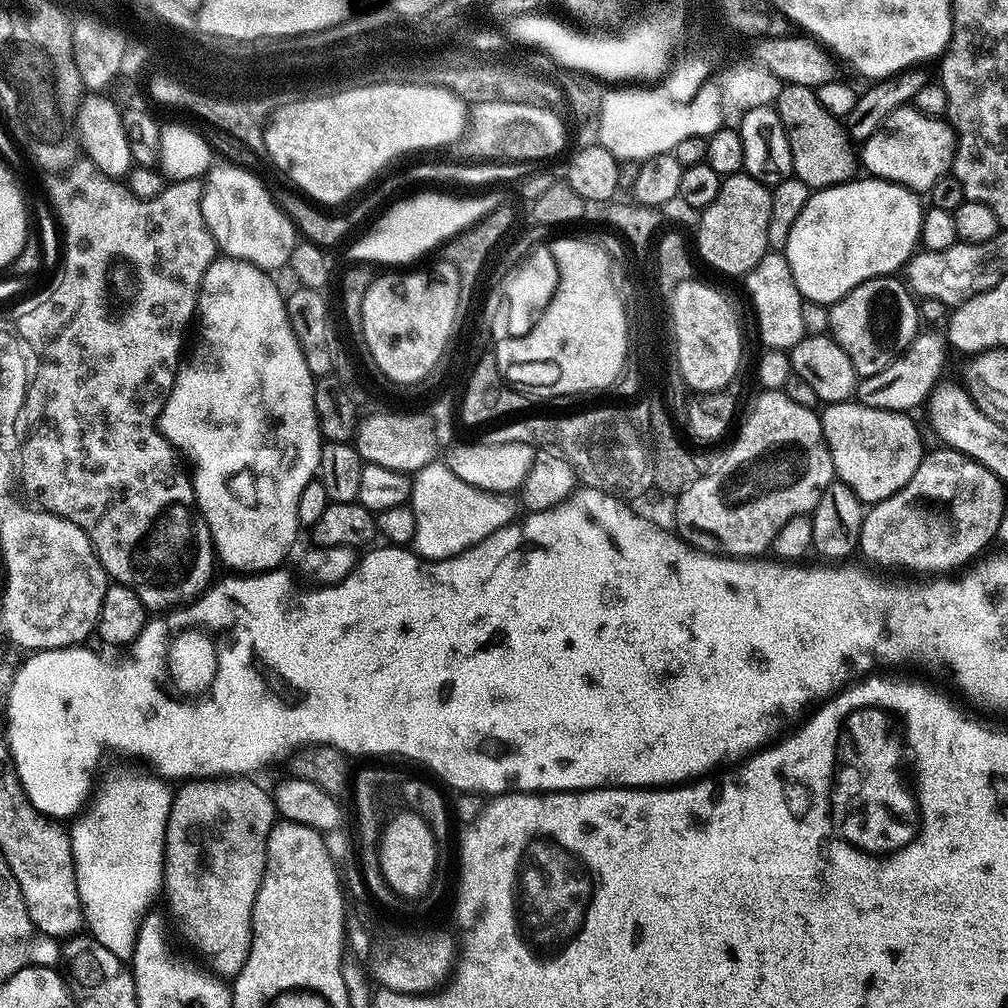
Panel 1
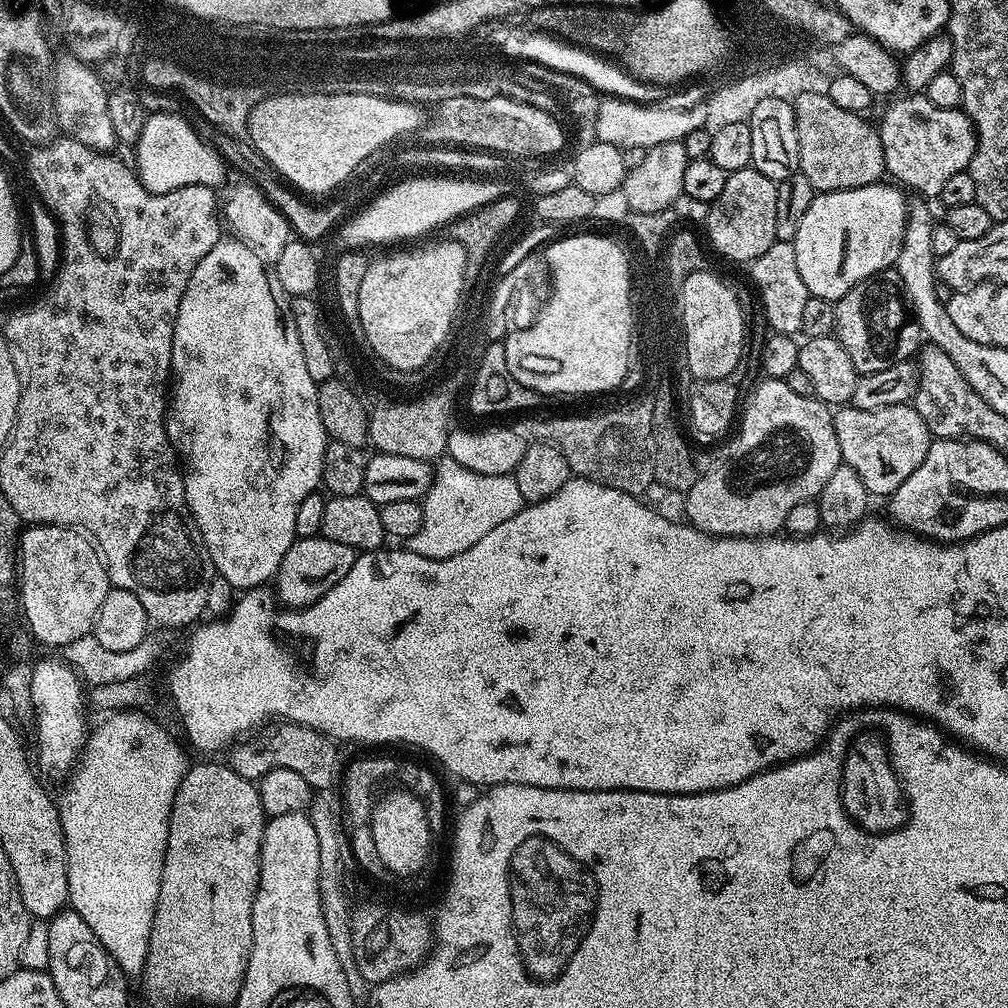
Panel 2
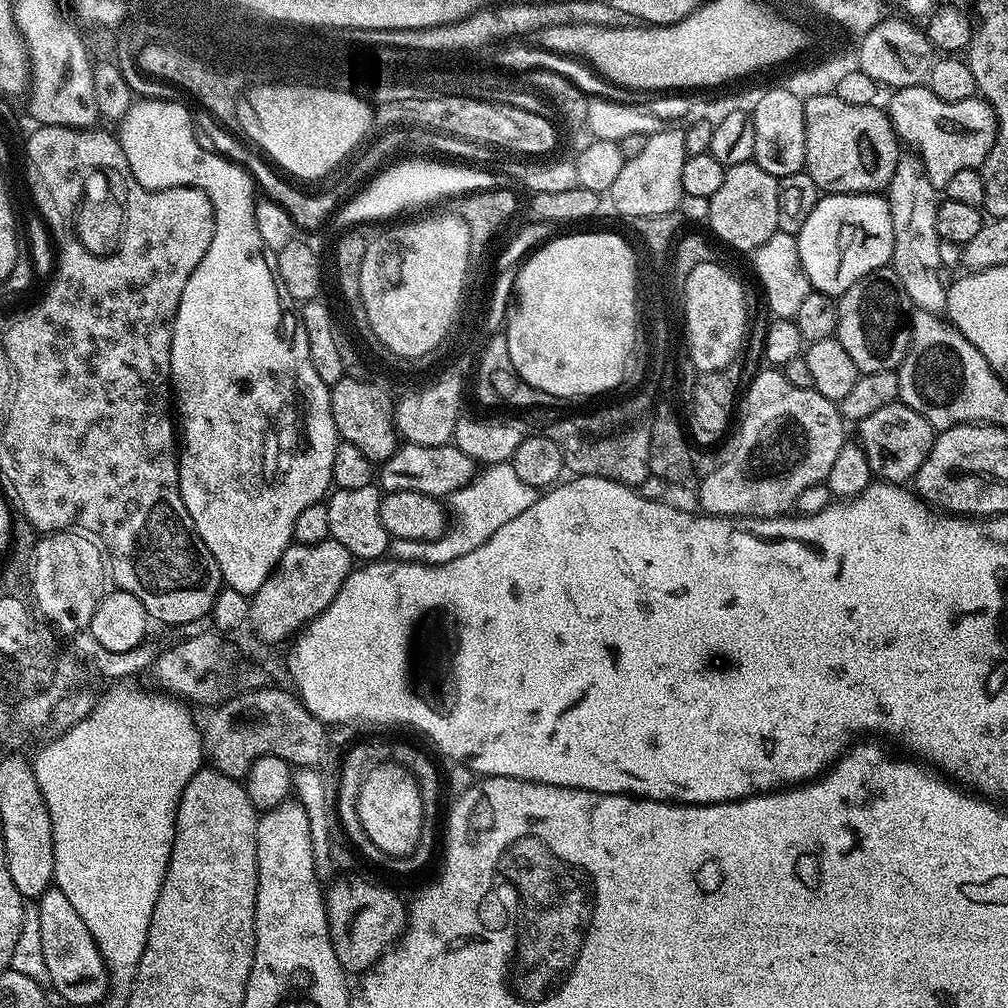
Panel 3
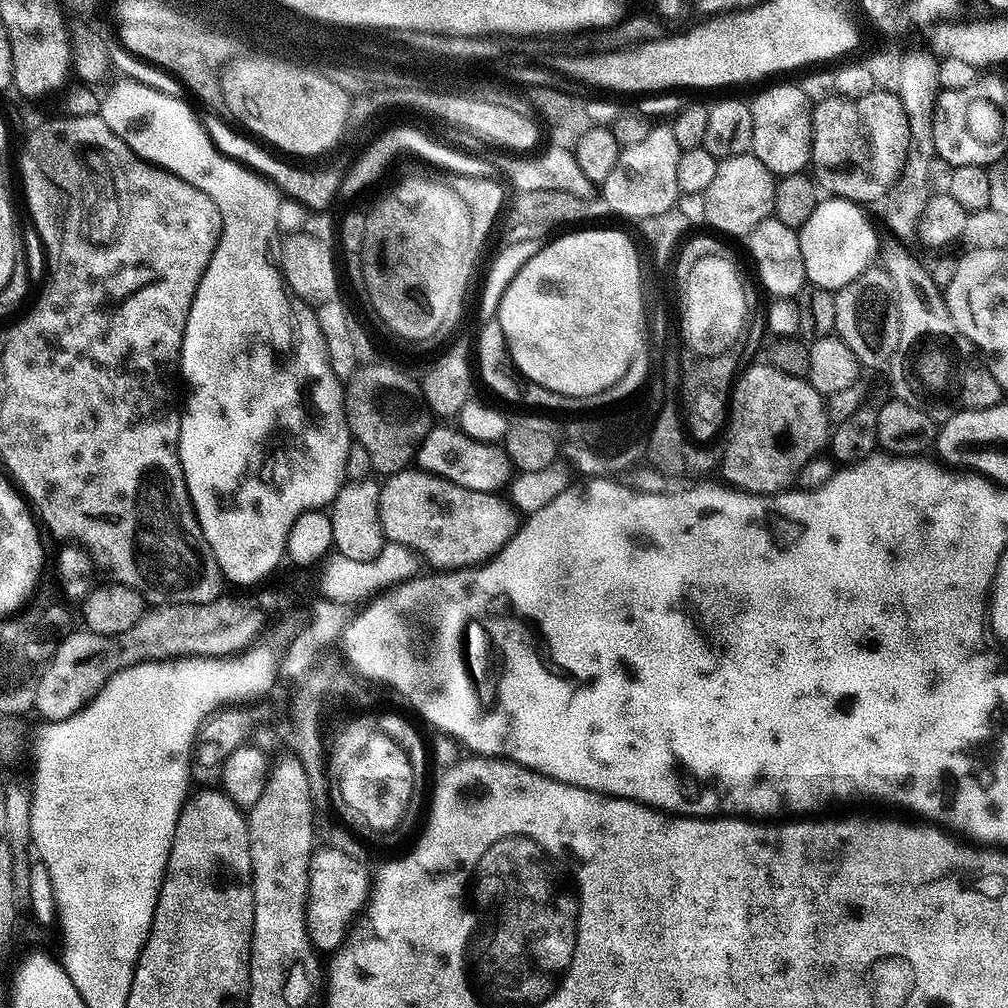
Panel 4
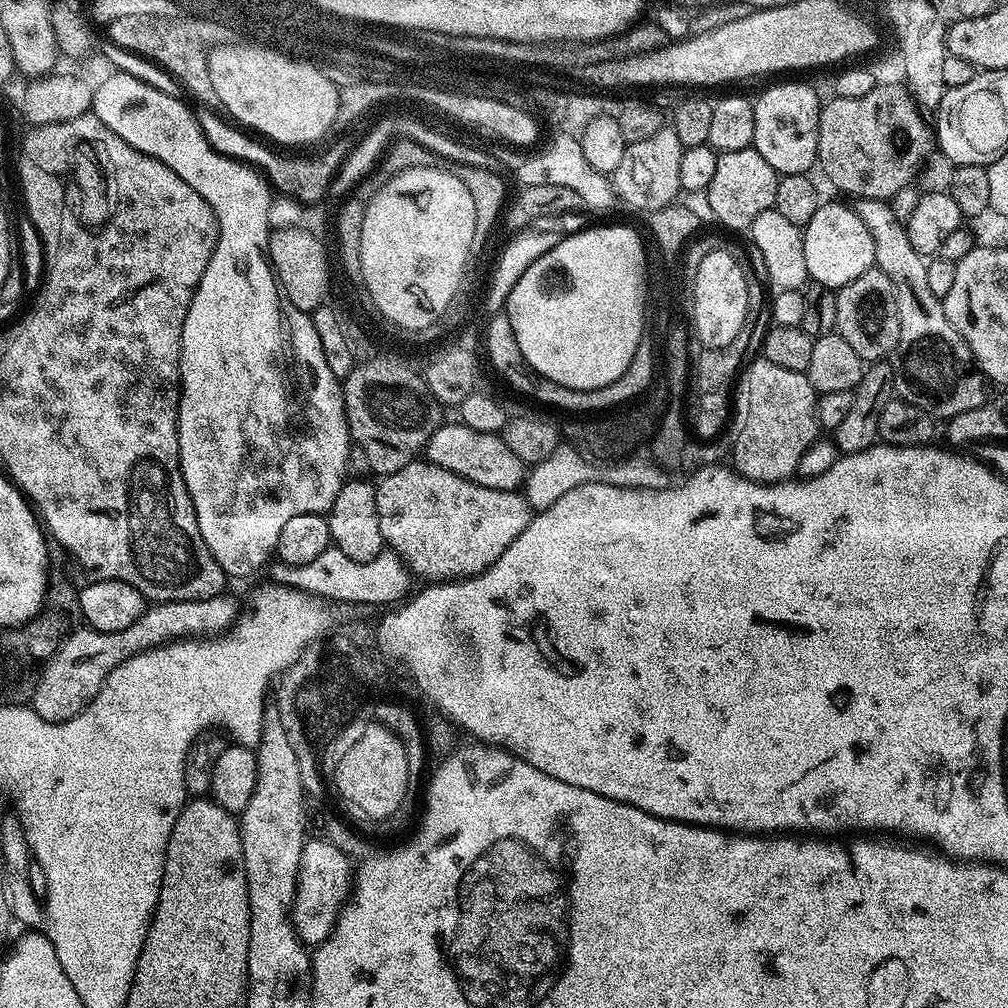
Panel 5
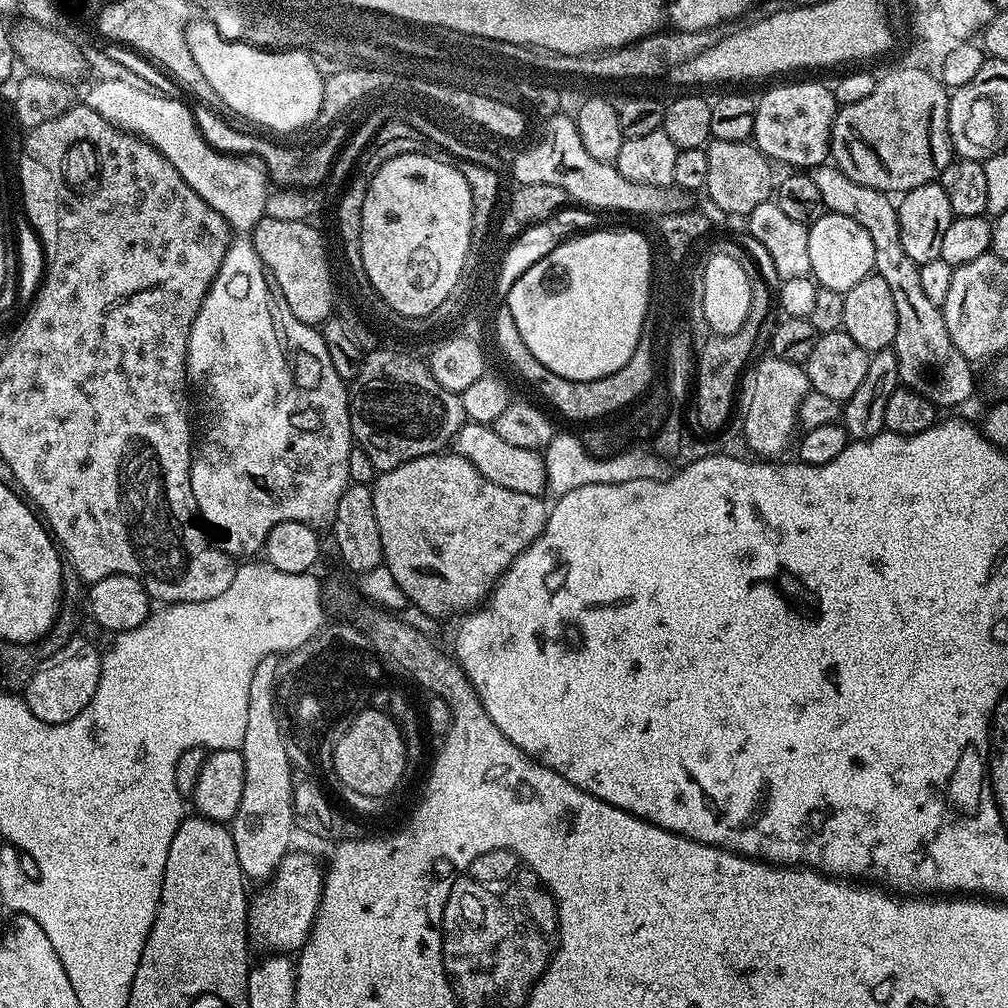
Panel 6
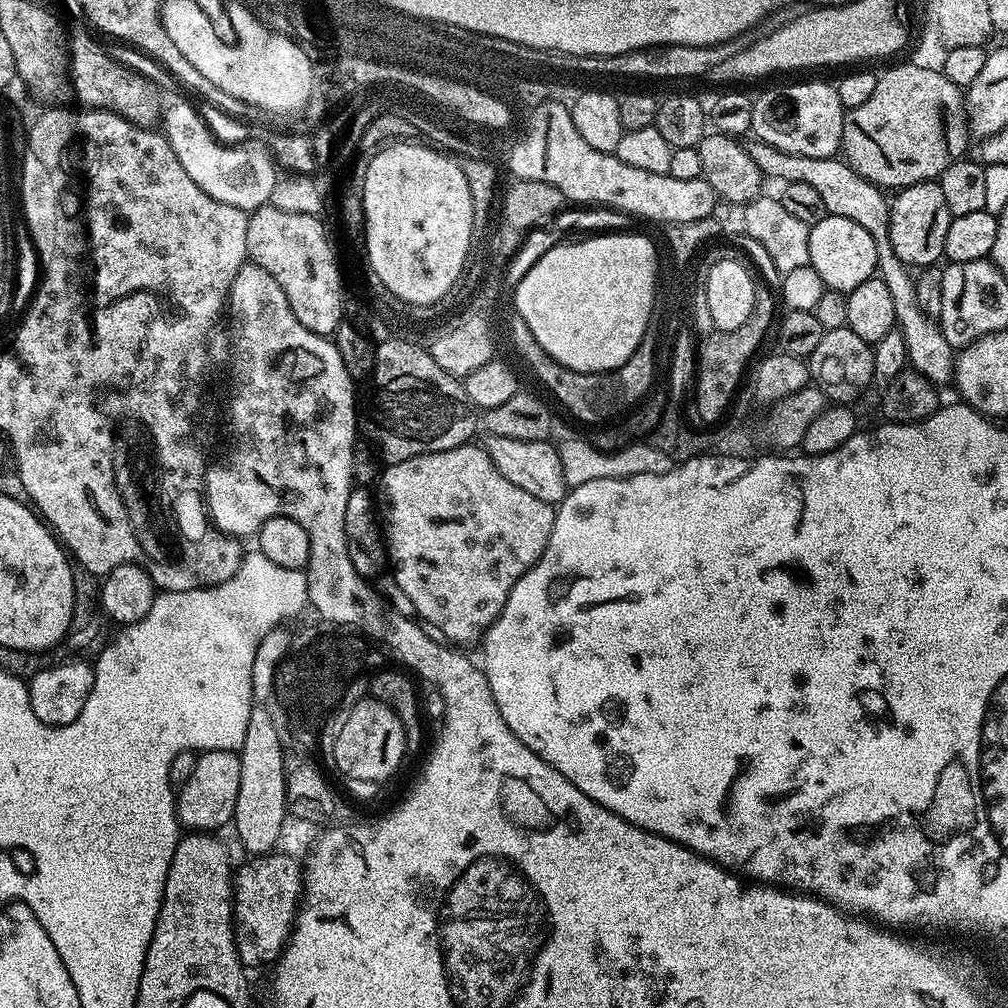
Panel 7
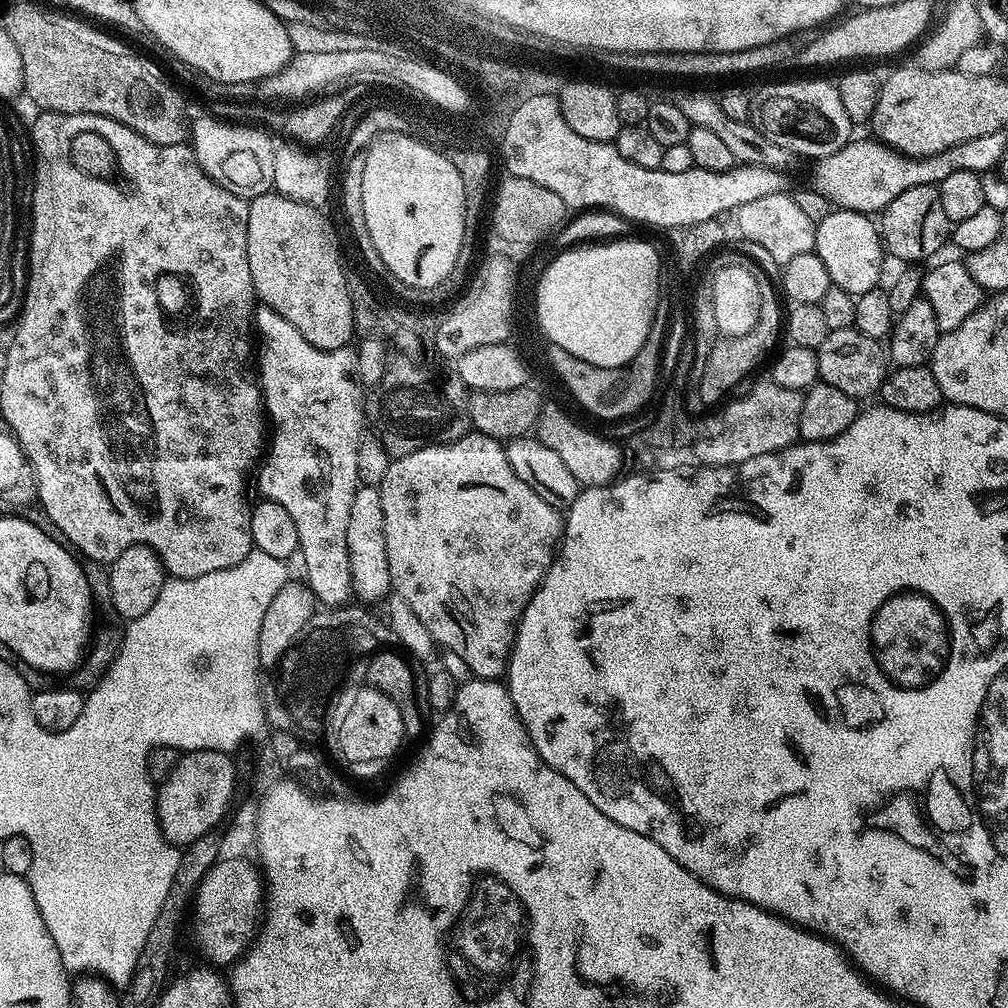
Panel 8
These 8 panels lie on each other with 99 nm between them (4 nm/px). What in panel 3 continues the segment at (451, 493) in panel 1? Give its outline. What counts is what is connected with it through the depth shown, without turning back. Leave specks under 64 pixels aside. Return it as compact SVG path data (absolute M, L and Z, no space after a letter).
M511 463L489 464L466 487L453 492L450 497L450 527L437 540L398 540L390 544L390 556L393 560L410 562L411 564L445 564L454 562L454 558L462 558L462 554L470 554L470 550L478 550L482 542L486 542L510 518L518 518L530 506L534 506L538 489L526 486L518 474L514 474Z

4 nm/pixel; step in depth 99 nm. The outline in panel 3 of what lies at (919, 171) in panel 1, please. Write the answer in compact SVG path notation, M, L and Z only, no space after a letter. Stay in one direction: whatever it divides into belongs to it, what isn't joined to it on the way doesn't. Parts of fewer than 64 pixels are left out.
M924 84L897 87L891 94L892 101L886 104L888 117L896 128L896 135L905 145L911 146L923 160L926 174L937 190L958 170L979 169L996 141L996 115L983 98L962 102L942 102Z

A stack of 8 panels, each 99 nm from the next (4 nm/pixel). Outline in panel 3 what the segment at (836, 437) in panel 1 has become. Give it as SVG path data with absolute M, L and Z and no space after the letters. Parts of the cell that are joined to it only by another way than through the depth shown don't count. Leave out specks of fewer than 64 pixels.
M899 402L882 406L882 410L874 410L870 418L859 421L858 428L858 443L870 462L873 477L890 484L903 485L911 481L932 449L934 430L930 422L926 422L922 414L910 410L910 406Z

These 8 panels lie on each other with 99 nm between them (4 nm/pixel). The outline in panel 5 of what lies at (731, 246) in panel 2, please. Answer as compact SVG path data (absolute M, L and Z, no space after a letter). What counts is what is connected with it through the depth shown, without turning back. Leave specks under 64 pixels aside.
M754 147L719 153L714 166L714 178L710 178L707 190L715 223L725 224L728 228L751 229L758 214L775 208L774 194L778 194L779 181L780 176L772 169L770 162L766 162L766 158L762 158L762 154L758 154Z

